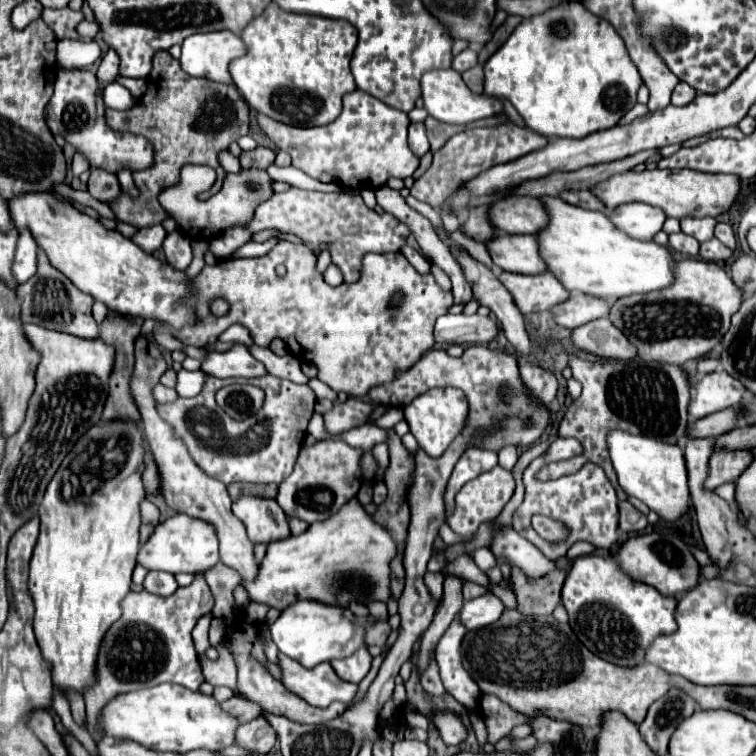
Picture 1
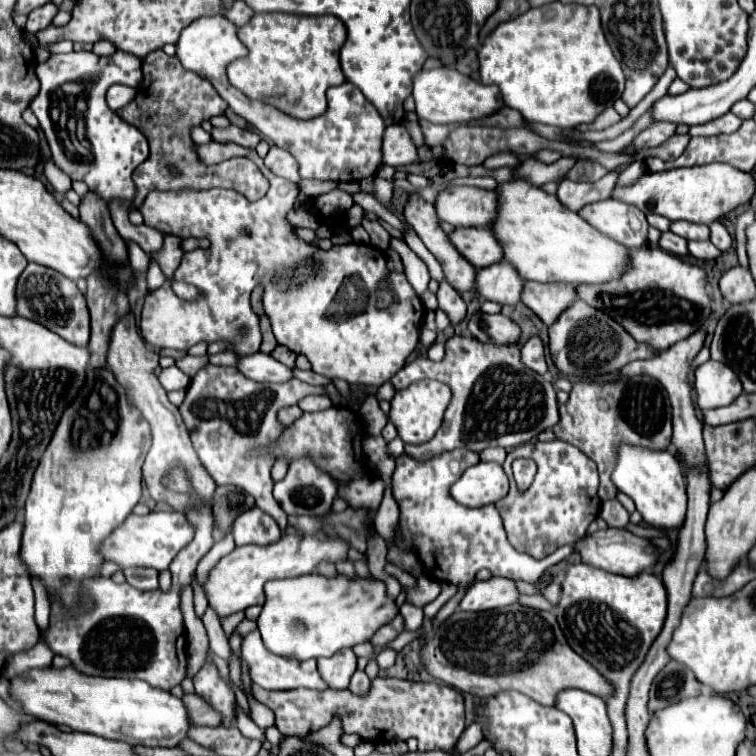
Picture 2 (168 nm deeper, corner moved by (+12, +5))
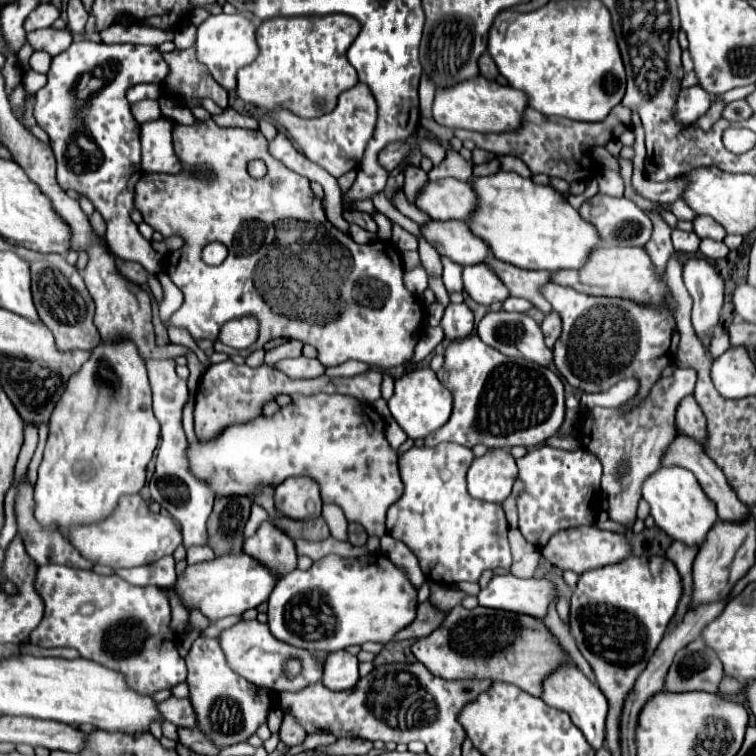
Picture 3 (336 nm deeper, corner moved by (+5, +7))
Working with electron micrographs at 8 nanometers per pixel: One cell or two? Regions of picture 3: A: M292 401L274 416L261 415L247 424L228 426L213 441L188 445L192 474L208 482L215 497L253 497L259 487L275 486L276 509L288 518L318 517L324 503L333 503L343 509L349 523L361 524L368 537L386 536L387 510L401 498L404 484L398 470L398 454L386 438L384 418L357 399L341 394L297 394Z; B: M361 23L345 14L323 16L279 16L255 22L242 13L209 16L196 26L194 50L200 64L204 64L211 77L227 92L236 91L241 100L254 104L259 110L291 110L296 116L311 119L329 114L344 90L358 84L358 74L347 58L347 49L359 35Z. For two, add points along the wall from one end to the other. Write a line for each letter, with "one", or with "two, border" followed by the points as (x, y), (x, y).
A: two, border (275, 487), (289, 476), (308, 475), (318, 484), (323, 503)
B: two, border (257, 24), (255, 40), (258, 53), (252, 62), (237, 72), (236, 90)

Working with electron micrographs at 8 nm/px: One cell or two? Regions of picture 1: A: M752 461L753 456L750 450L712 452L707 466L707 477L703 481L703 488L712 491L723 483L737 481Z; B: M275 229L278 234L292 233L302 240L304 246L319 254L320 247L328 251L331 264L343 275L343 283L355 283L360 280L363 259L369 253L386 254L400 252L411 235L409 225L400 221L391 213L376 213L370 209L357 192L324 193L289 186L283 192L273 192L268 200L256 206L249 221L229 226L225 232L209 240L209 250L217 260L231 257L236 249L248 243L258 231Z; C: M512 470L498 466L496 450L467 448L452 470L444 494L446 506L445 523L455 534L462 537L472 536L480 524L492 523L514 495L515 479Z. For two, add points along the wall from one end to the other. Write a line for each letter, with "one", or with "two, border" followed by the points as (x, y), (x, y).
A: one
B: one
C: two, border (497, 466), (470, 479), (454, 495), (452, 508), (446, 515)

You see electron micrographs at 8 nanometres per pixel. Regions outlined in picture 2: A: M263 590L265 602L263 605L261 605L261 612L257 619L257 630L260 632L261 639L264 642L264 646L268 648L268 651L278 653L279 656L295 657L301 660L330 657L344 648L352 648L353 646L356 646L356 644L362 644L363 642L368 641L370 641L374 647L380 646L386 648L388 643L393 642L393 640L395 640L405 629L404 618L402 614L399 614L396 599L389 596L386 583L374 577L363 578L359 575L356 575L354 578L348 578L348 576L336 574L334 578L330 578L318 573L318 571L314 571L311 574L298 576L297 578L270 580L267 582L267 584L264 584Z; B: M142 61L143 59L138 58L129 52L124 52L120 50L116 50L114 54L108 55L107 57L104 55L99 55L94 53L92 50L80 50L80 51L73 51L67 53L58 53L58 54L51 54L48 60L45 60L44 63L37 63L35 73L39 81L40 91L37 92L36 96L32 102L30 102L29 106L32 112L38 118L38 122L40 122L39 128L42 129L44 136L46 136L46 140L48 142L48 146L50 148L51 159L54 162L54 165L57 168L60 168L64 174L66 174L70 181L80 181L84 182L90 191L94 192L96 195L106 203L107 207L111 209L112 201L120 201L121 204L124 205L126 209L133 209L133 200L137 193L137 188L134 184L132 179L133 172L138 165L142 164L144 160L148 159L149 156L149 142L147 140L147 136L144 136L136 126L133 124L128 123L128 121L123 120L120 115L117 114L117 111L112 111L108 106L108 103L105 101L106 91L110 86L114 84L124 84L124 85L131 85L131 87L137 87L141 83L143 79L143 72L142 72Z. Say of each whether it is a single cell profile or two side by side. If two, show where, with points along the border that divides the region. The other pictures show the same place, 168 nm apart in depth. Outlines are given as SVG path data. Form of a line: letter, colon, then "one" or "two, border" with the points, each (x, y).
A: two, border (398, 614), (388, 623), (382, 625), (369, 640)
B: one

